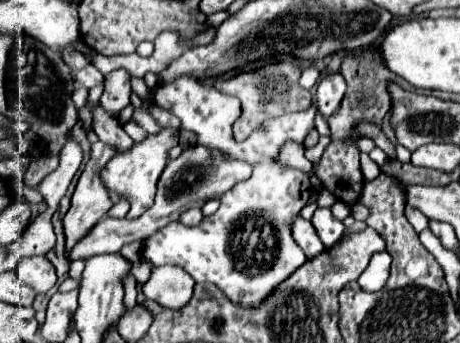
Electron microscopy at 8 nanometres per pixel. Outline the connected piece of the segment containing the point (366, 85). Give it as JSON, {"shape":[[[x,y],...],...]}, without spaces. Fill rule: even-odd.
{"shape":[[[373,46],[369,50],[363,50],[361,54],[349,54],[343,58],[341,70],[339,70],[347,82],[347,94],[341,102],[341,110],[329,120],[329,128],[331,128],[331,142],[325,148],[325,154],[321,158],[321,162],[315,166],[315,174],[323,180],[323,186],[341,202],[345,204],[355,204],[359,194],[361,194],[361,186],[365,182],[361,168],[359,168],[359,146],[357,140],[361,138],[361,134],[357,132],[357,124],[359,122],[369,122],[369,124],[377,124],[379,128],[383,126],[383,118],[389,112],[389,94],[385,90],[385,84],[389,80],[401,84],[405,90],[409,90],[407,82],[403,78],[399,78],[397,74],[393,74],[385,62],[381,60],[379,48]]]}

